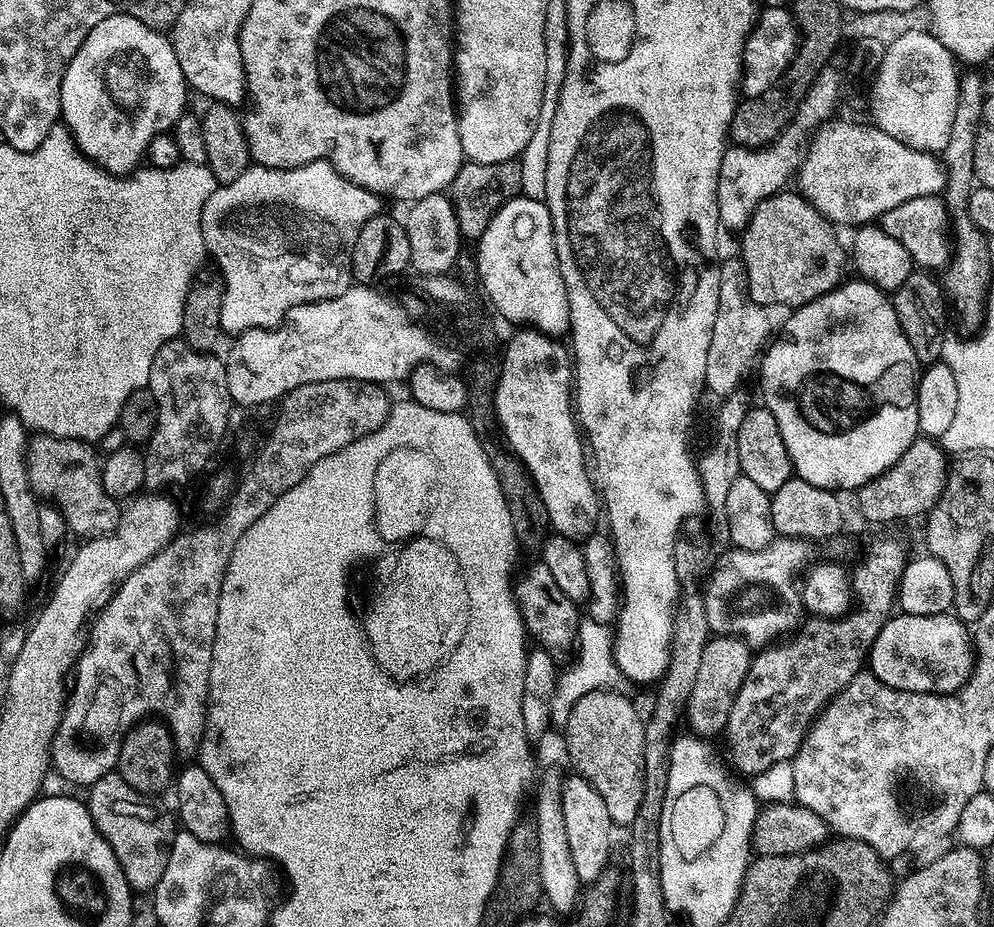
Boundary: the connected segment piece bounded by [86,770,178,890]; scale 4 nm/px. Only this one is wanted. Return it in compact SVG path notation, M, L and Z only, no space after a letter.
M105 771L102 778L91 781L92 788L86 795L88 813L97 830L114 850L124 867L124 873L133 889L155 889L156 883L162 878L166 870L166 862L172 853L172 844L176 840L178 820L164 808L155 804L151 795L131 788L120 777L119 771Z

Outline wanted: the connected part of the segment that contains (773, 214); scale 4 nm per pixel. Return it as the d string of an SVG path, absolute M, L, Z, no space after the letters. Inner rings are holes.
M781 190L773 196L767 196L754 210L748 225L742 229L744 241L740 244L739 255L744 261L748 296L754 302L765 306L809 304L811 300L832 291L846 276L846 248L845 245L844 248L840 245L840 240L836 237L837 229L806 199L799 201L800 232L793 234L792 249L788 252L788 220L780 216L780 208L788 204L788 194L787 191ZM771 244L772 260L776 264L767 264L768 256L764 253Z

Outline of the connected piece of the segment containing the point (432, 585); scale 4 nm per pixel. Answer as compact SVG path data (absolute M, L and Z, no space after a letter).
M423 536L413 540L413 546L407 547L405 552L395 557L394 564L396 564L396 566L389 574L388 580L385 582L380 594L373 602L370 610L369 608L367 609L364 616L363 626L368 650L372 653L372 657L374 657L375 662L379 665L381 671L397 683L411 683L418 679L423 679L433 670L440 667L441 664L448 660L450 654L454 652L458 645L461 644L461 640L465 636L465 630L468 629L469 614L471 612L469 598L472 595L472 592L471 589L468 589L468 578L461 570L460 563L453 554L451 547L446 545L443 541L441 541L441 543L436 541L436 538Z

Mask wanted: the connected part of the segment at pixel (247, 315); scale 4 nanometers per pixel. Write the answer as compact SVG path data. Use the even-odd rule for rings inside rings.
M329 159L297 168L267 168L253 163L234 182L217 186L202 210L202 234L208 256L216 259L224 275L224 329L239 334L251 328L275 328L299 304L329 300L353 287L352 252L362 226L381 215L380 200L377 193L343 176Z

